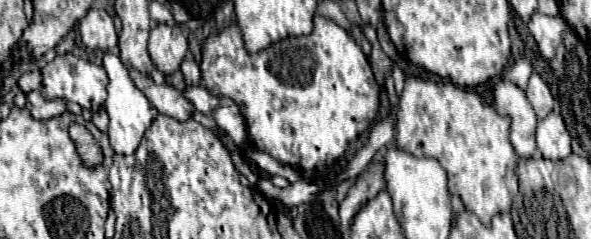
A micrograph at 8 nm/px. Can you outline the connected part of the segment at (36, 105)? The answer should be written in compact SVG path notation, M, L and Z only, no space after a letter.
M31 91L27 95L27 105L25 109L31 113L33 119L51 119L51 117L57 117L65 111L65 99L53 99L53 101L45 101L41 91Z

